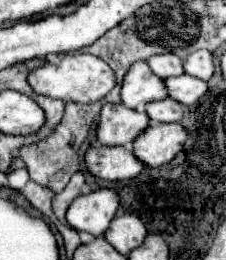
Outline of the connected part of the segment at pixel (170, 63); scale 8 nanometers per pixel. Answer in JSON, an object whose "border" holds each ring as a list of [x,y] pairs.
{"border":[[[172,53],[148,57],[146,63],[148,63],[148,67],[152,69],[152,73],[158,75],[160,79],[166,79],[166,77],[172,77],[172,75],[182,75],[182,73],[184,73],[184,69],[182,69],[182,59],[178,59],[178,57],[172,55]]]}

